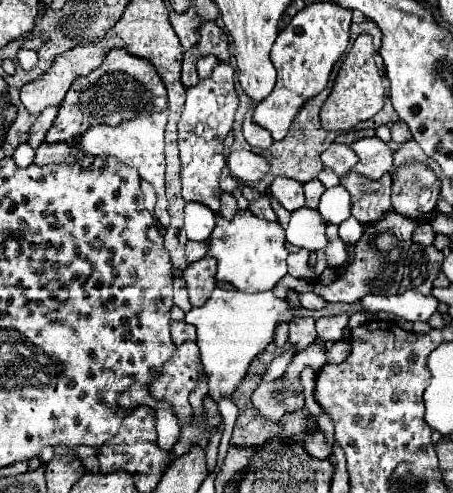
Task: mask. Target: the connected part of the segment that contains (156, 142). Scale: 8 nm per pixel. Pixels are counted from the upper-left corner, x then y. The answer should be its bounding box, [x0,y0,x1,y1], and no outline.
[81,109,169,229]

